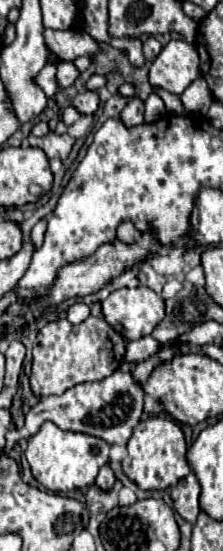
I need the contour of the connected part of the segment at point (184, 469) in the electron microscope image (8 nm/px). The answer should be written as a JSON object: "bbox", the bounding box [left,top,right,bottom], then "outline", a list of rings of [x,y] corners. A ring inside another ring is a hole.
{"bbox":[123,417,191,489],"outline":[[[149,417],[147,421],[141,421],[133,429],[127,451],[129,455],[123,459],[123,473],[131,477],[131,481],[135,481],[141,489],[167,489],[177,485],[181,477],[187,477],[191,473],[191,467],[185,459],[185,435],[179,425],[167,417]]]}

